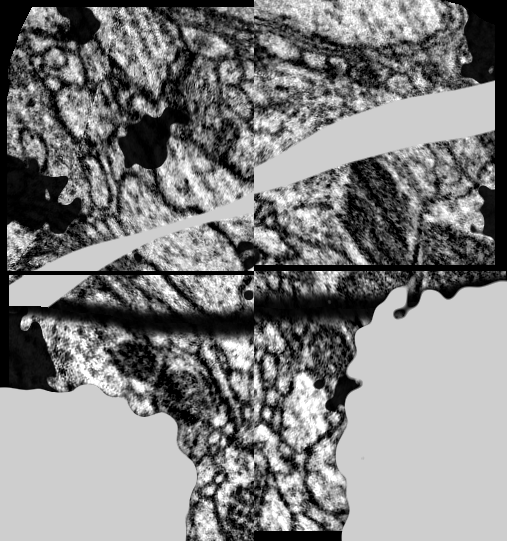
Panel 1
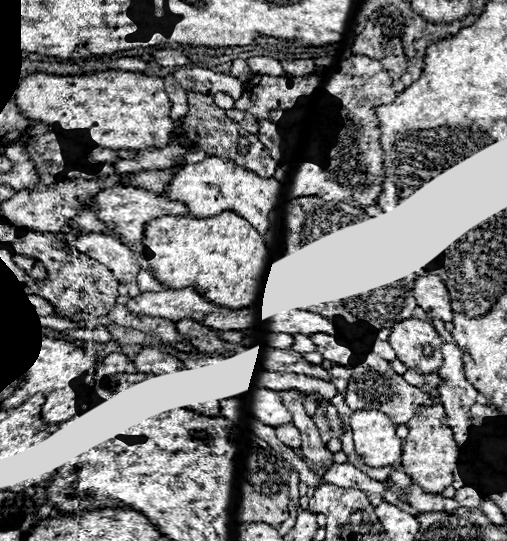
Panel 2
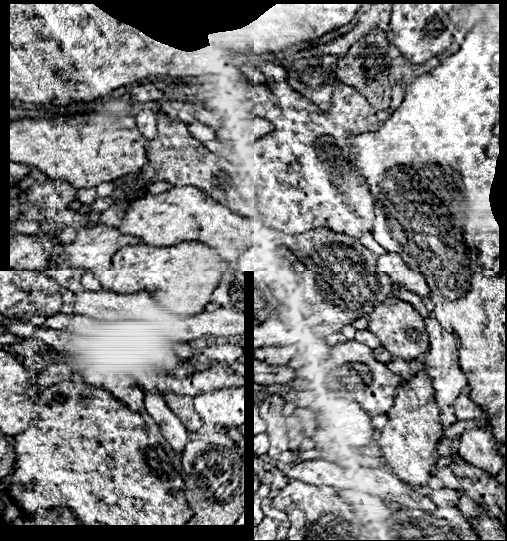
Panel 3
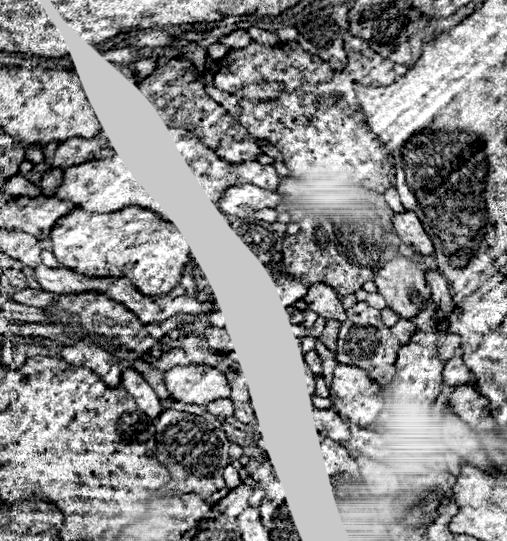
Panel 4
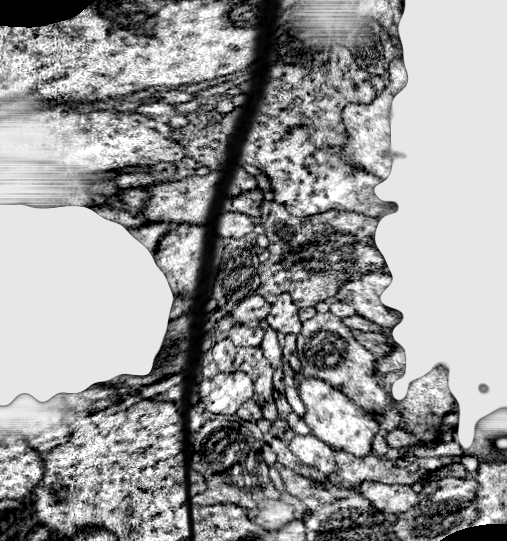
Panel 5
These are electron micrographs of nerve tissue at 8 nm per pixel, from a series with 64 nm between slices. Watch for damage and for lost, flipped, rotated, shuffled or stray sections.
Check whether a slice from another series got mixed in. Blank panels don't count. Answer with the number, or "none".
none

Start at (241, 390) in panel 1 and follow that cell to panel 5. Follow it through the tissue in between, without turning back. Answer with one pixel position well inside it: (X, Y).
(251, 411)

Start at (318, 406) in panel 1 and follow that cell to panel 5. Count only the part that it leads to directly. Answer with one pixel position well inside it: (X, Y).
(333, 417)

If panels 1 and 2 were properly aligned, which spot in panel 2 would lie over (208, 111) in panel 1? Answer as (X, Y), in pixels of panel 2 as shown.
(220, 132)

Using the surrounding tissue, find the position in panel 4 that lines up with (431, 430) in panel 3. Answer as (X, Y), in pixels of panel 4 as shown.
(429, 395)

